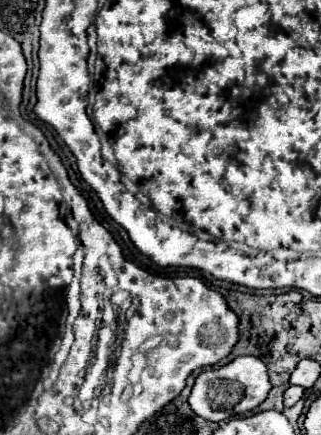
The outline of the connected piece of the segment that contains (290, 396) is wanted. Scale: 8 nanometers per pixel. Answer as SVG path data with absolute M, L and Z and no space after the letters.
M296 385L288 387L288 389L284 391L284 405L286 405L286 407L292 407L302 395L304 395L304 389L302 389L302 387L296 387Z

